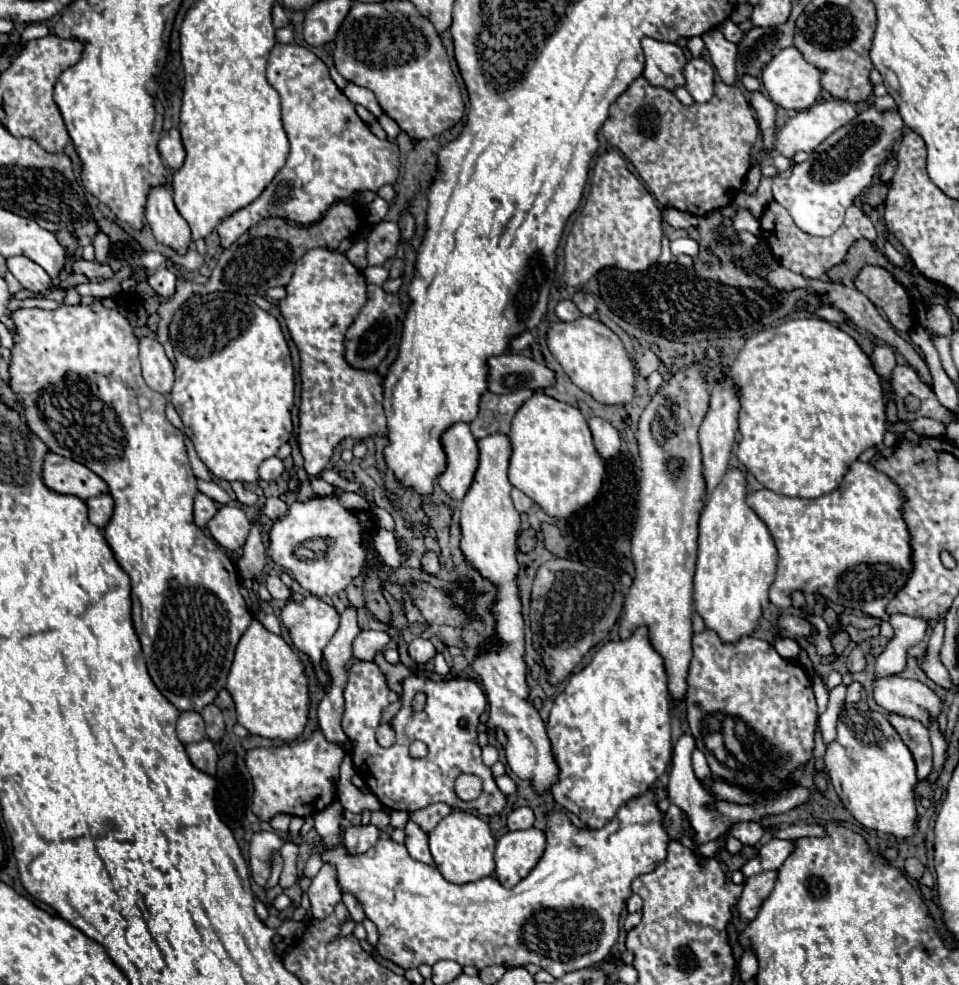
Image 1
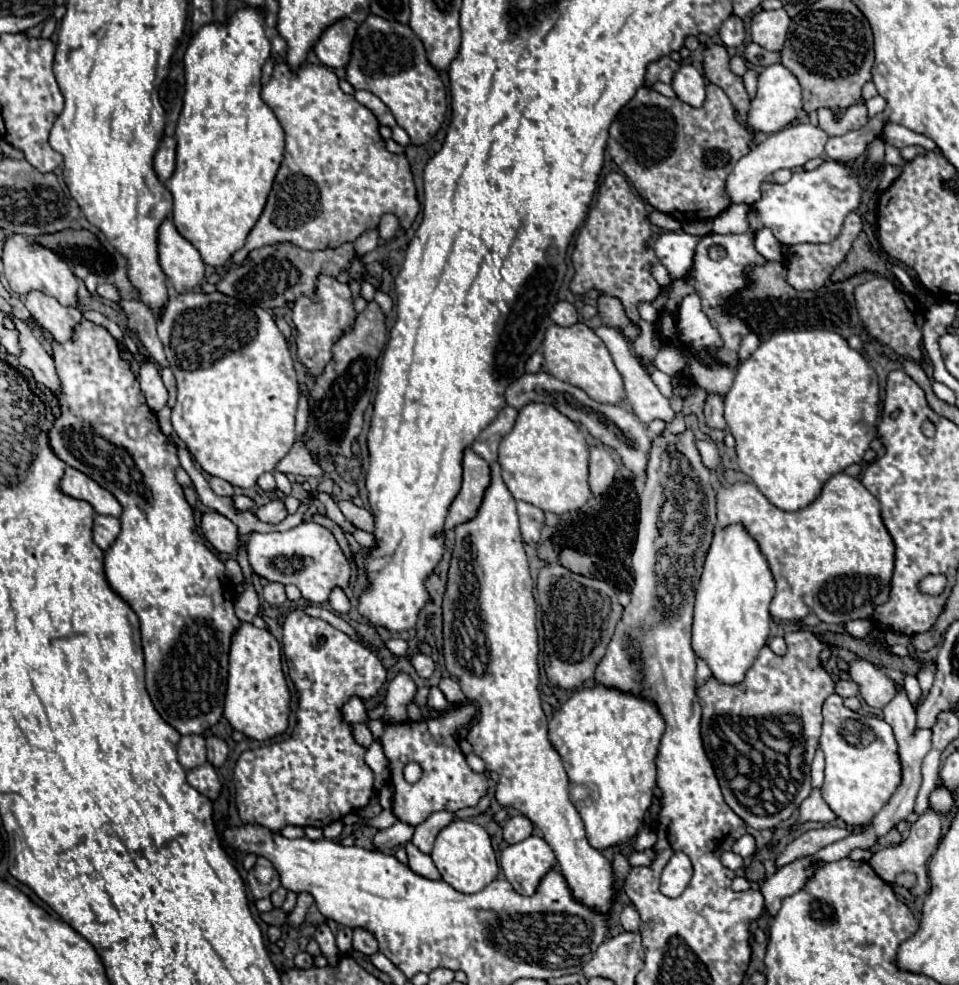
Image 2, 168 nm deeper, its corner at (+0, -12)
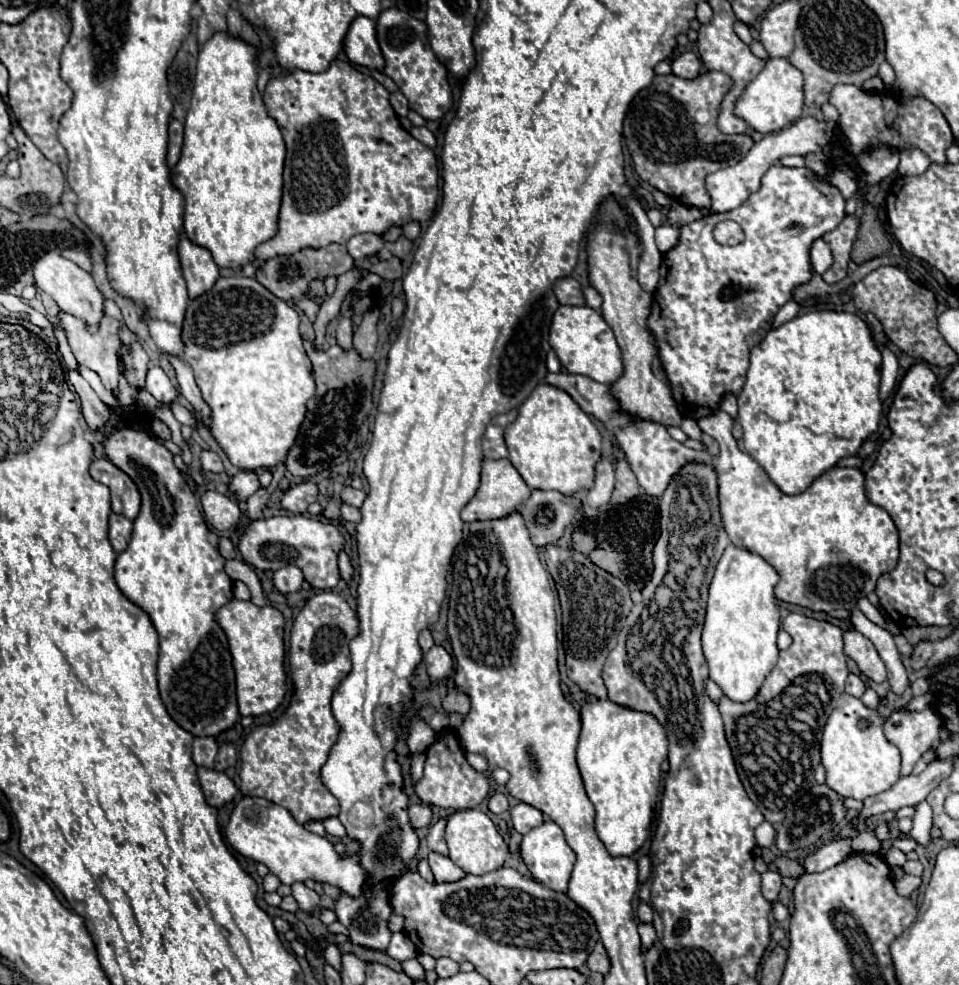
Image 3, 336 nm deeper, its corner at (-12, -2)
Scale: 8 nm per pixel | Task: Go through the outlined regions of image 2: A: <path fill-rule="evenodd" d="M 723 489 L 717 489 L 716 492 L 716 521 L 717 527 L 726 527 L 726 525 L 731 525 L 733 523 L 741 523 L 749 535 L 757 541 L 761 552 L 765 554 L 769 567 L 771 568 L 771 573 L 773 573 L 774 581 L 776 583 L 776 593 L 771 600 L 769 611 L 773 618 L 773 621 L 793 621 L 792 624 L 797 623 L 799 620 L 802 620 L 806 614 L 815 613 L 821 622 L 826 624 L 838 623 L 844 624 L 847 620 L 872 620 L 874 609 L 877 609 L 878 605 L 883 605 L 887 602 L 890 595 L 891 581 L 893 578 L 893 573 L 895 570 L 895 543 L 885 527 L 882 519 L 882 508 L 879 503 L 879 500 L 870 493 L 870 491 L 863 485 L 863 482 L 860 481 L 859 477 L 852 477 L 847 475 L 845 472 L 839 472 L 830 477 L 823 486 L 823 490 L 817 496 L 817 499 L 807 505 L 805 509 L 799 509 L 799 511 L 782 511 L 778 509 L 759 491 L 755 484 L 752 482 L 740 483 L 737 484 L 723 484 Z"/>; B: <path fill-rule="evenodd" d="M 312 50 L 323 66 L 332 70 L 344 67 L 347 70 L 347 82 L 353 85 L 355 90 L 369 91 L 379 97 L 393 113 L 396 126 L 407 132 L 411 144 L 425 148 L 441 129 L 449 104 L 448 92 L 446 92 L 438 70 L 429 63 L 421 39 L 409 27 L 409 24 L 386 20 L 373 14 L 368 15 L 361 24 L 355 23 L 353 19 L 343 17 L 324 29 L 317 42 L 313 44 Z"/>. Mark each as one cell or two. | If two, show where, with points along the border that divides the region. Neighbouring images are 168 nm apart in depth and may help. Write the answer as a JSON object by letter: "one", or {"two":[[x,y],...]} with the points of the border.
{"A":"one","B":{"two":[[358,24],[351,43],[350,54],[344,67]]}}

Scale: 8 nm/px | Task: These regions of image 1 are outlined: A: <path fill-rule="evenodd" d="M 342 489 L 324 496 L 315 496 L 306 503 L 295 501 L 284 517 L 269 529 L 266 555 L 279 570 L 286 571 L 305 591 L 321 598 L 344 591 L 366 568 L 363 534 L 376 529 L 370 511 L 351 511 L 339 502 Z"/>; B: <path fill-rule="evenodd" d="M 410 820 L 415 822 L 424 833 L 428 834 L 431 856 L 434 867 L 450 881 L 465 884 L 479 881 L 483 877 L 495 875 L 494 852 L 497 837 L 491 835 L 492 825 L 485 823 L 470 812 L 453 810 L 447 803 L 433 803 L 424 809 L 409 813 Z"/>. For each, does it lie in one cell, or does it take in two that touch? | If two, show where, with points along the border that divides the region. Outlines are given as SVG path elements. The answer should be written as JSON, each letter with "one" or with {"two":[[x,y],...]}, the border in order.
{"A":"one","B":{"two":[[453,811],[446,815],[428,834]]}}

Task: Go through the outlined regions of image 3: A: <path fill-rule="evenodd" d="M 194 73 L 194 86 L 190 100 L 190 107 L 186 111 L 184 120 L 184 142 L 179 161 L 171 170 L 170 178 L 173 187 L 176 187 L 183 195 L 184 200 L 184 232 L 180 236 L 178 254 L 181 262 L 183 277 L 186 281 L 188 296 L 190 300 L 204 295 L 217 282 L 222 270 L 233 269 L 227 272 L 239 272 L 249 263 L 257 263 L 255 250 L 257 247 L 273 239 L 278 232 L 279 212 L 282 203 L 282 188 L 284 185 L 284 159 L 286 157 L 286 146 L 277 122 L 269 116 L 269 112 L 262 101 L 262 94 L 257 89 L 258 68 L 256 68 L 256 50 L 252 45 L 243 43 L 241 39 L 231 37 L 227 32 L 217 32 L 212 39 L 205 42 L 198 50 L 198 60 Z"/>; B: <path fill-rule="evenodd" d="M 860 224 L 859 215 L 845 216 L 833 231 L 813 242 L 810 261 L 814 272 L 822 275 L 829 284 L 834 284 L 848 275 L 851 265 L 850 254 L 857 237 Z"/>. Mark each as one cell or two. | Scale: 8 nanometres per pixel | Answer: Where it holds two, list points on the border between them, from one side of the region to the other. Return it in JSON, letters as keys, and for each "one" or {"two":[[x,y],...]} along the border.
{"A":{"two":[[183,232],[192,242],[203,246],[222,269]]},"B":{"two":[[821,238],[829,245],[833,260],[830,267],[822,275]]}}

